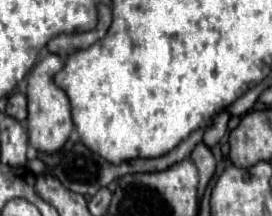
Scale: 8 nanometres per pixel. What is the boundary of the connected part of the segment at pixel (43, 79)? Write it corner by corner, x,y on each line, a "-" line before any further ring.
48,53
46,57
42,57
34,69
28,75
28,135
30,135
30,145
34,145
38,151
46,151
46,153
54,153
58,151
70,131
72,131
72,117
70,117
70,101
68,95
56,87
54,83
54,75
64,67
64,61
60,55

